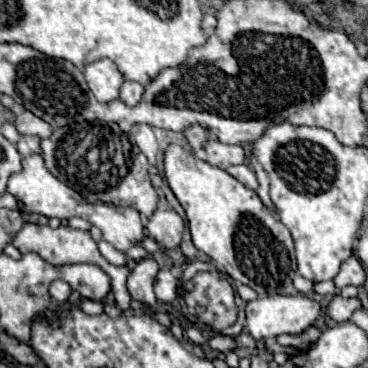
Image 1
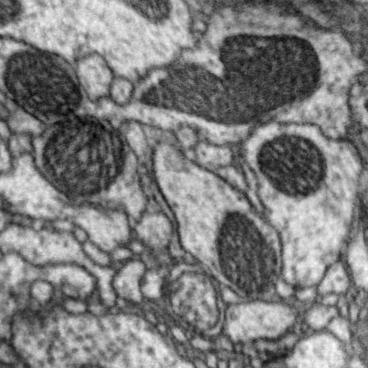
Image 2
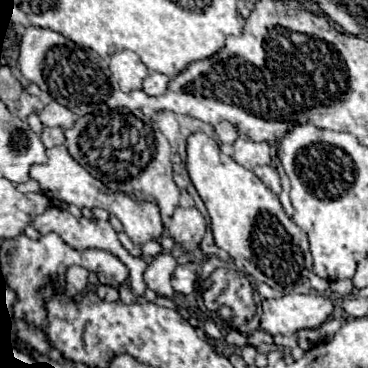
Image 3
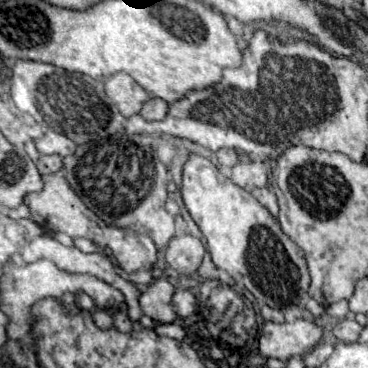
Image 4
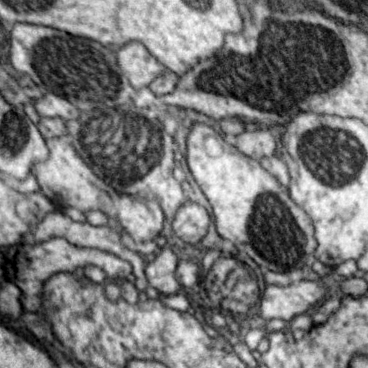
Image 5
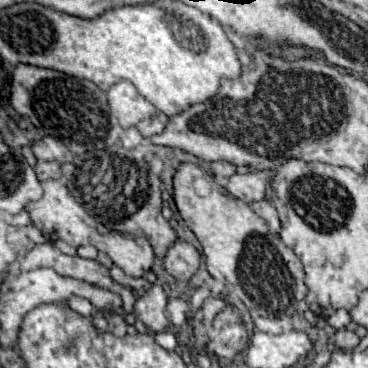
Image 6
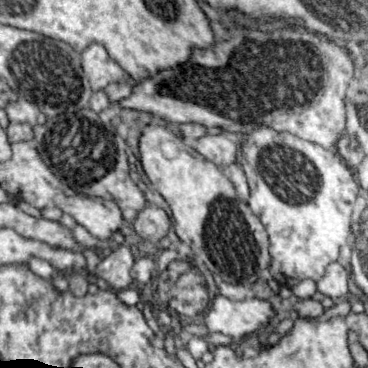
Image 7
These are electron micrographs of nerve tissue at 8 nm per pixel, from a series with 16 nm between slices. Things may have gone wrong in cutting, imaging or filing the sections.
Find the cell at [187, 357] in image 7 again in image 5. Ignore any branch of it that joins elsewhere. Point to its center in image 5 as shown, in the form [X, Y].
[243, 352]

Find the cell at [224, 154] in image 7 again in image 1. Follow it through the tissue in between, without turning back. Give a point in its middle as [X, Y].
[222, 156]

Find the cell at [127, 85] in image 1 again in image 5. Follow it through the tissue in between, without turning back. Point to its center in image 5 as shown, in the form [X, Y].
[163, 85]

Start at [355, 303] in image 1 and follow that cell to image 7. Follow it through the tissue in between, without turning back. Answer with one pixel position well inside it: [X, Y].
[307, 308]

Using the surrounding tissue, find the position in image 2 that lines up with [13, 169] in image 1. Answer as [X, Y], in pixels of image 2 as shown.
[2, 167]

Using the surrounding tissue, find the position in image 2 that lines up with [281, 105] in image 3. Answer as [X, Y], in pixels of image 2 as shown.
[243, 108]

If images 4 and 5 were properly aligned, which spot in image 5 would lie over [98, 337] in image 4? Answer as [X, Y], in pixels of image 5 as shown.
[108, 310]

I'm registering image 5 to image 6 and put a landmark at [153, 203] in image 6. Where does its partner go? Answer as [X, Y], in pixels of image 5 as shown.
[165, 164]

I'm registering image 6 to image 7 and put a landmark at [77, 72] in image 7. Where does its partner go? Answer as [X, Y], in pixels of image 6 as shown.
[104, 109]

